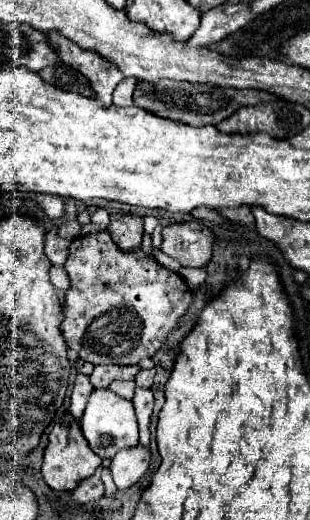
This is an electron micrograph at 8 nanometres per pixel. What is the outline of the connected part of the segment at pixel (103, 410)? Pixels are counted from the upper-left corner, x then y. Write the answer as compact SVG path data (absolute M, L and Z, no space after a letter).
M95 390L87 402L85 414L79 420L81 432L87 438L91 450L101 458L113 458L123 448L137 446L137 418L131 400L125 400L111 390Z

